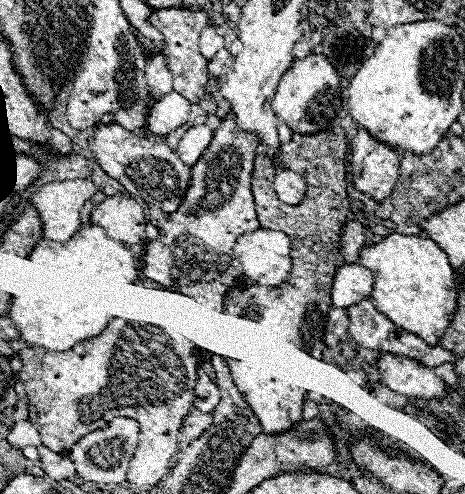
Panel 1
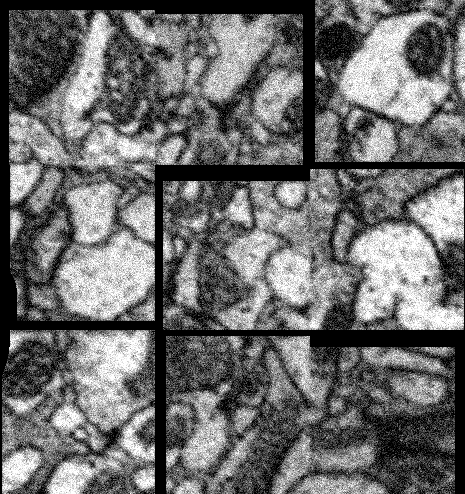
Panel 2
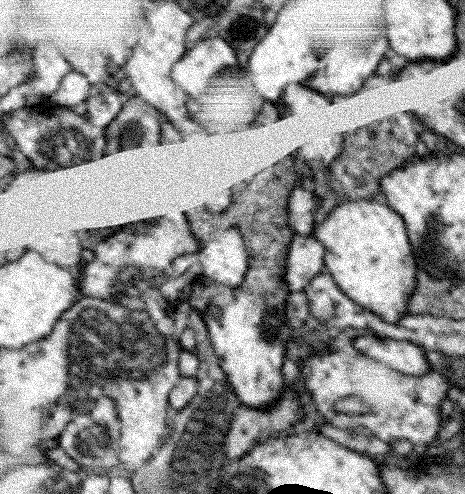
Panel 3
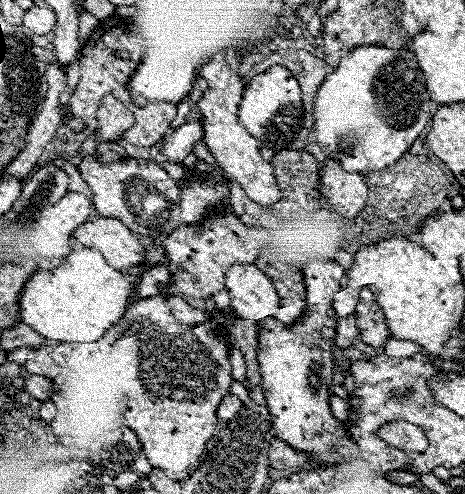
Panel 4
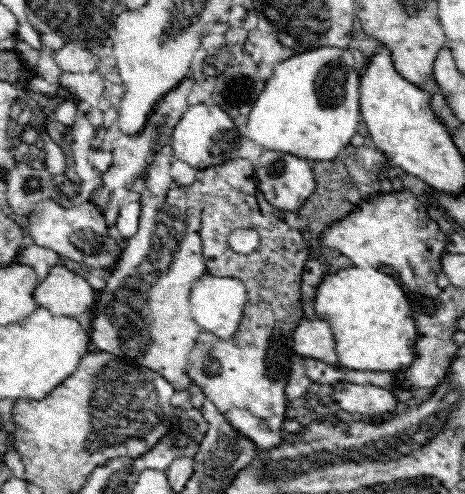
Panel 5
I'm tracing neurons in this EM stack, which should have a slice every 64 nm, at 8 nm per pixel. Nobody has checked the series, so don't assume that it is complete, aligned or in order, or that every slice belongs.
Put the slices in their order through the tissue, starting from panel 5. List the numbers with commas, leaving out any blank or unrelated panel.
5, 2, 1, 3, 4

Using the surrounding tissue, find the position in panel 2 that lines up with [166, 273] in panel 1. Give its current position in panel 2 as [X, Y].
[200, 297]

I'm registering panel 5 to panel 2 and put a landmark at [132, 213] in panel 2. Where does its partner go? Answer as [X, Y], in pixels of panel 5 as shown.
[53, 290]

